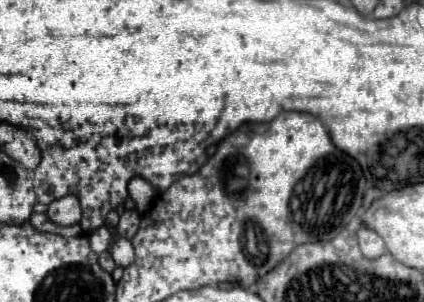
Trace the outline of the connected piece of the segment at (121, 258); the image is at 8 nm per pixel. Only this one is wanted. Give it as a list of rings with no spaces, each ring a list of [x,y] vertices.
[[[119,237],[119,239],[111,245],[111,255],[113,255],[115,265],[119,265],[119,267],[127,267],[127,265],[131,265],[133,259],[135,259],[135,253],[133,253],[133,245],[131,245],[131,241]]]

